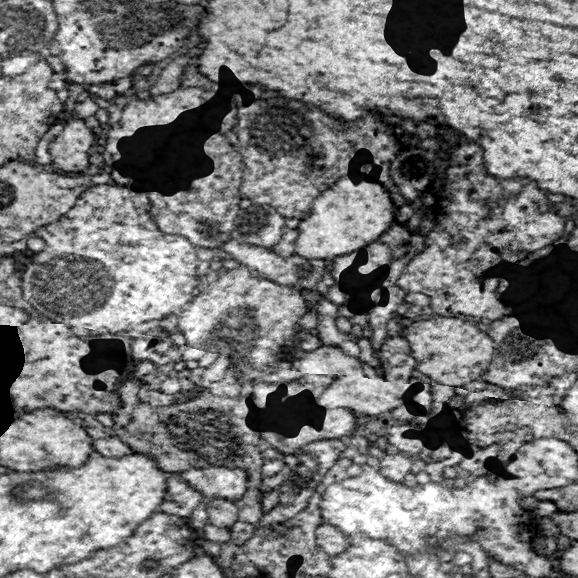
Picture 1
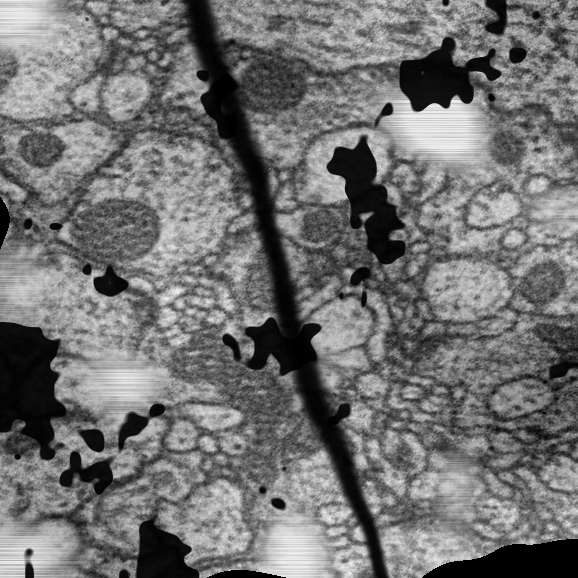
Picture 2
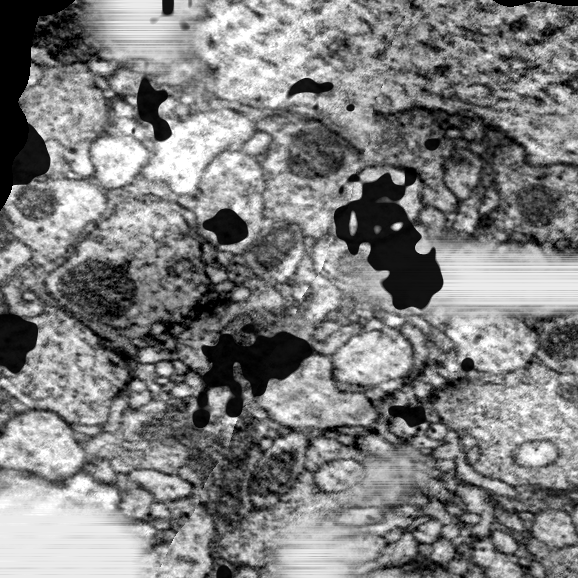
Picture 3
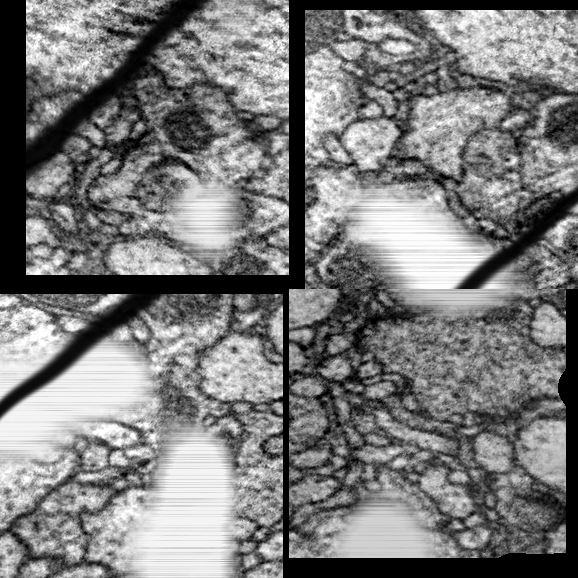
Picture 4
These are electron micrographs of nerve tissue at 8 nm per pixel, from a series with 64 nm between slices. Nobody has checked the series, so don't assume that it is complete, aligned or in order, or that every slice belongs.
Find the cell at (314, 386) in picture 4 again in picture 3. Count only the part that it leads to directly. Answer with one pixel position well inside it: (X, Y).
(375, 444)

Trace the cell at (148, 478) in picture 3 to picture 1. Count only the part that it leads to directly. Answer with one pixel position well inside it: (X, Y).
(218, 482)

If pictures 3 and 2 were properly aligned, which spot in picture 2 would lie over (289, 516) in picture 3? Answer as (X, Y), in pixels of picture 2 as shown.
(327, 472)

